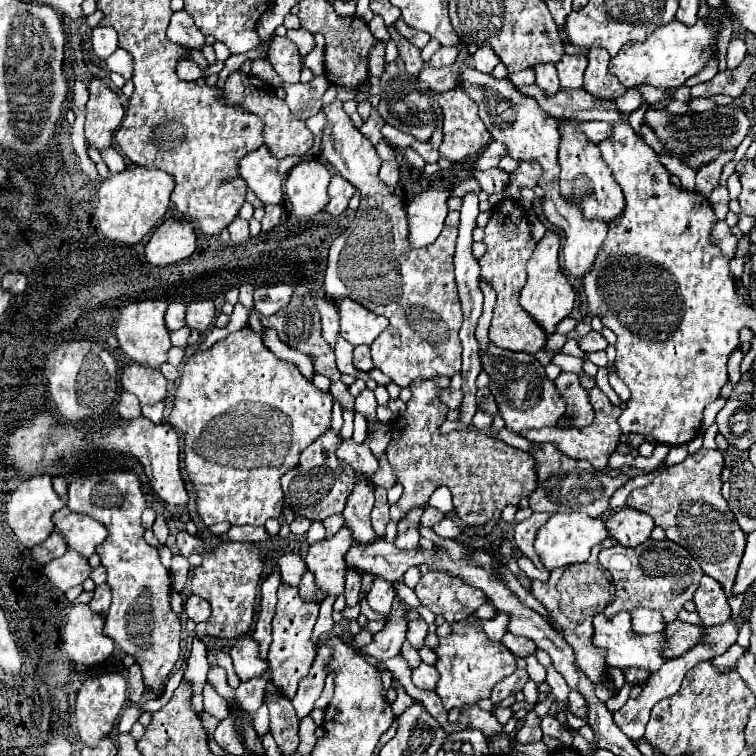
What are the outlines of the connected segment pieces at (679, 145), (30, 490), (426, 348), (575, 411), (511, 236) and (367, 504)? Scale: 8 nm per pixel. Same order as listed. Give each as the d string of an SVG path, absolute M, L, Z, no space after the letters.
M718 105L704 113L686 113L686 115L670 115L664 109L646 109L644 119L650 123L652 129L664 129L662 145L664 151L672 157L680 159L682 165L698 171L700 167L708 165L716 157L720 157L726 151L736 151L736 147L742 143L742 139L750 131L750 117L746 109L738 105Z
M34 475L26 481L20 483L20 487L12 493L10 503L6 507L6 519L8 525L12 527L14 535L20 539L20 543L28 549L32 549L34 545L43 543L52 531L54 531L54 523L52 523L52 515L54 511L62 509L66 503L58 497L58 493L52 487L52 479L50 475Z
M336 99L330 105L324 107L324 113L328 117L328 125L322 135L322 155L336 167L336 171L348 179L358 193L362 195L360 207L356 211L354 221L350 227L332 241L330 245L330 255L328 255L328 269L326 269L326 295L334 299L354 299L356 303L364 305L366 309L388 317L390 325L384 333L380 333L374 343L370 345L372 349L372 361L374 367L378 367L384 375L388 375L396 385L408 387L416 379L432 379L432 377L452 377L460 371L462 363L462 345L458 341L458 329L462 325L462 309L460 309L460 299L456 291L456 281L454 281L454 247L456 247L456 237L458 237L458 211L450 211L446 217L446 225L440 233L440 237L422 249L414 249L406 243L406 233L408 233L408 221L406 221L406 211L402 207L402 199L398 199L382 181L378 179L378 169L380 169L380 159L376 155L374 145L354 127L350 117L344 113L342 103Z
M562 371L554 379L554 385L566 403L566 413L558 419L558 425L574 429L586 427L594 419L594 409L590 407L590 397L588 397L590 391L580 385L578 375Z
M504 199L492 209L492 217L484 229L484 243L486 253L480 257L482 267L482 279L496 291L498 301L494 307L494 317L490 323L490 341L502 349L510 351L524 351L524 353L536 353L546 343L546 333L542 333L542 325L534 323L530 313L526 313L520 303L520 291L526 283L526 255L532 253L536 241L530 233L530 221L526 211L518 205L514 199Z
M358 477L354 493L348 497L348 503L344 509L346 527L352 533L354 545L366 547L378 541L378 535L374 533L372 523L370 523L372 505L374 505L374 491L368 487L368 481L364 477Z

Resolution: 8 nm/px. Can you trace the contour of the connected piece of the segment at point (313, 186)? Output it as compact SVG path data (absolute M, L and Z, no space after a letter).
M316 159L300 161L286 179L286 197L298 217L318 215L328 203L330 171Z

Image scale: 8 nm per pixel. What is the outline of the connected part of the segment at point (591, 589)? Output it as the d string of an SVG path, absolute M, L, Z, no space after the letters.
M594 549L592 559L578 563L578 565L568 565L568 567L550 571L550 579L546 583L534 579L530 583L530 591L546 607L552 627L556 631L560 631L560 635L572 647L574 657L576 657L576 665L588 675L588 679L594 685L610 685L606 651L596 647L594 641L592 641L592 637L594 637L594 629L592 629L594 615L602 613L602 609L606 607L608 601L614 601L614 583L612 583L610 571L604 569L598 563L598 559L596 559L598 553L600 551Z

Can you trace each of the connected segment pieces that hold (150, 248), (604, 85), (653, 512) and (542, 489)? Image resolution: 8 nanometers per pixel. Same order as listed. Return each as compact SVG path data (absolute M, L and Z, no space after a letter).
M166 219L150 237L146 245L146 259L152 265L164 267L186 259L196 249L196 235L190 221Z
M590 49L588 53L588 67L584 73L584 89L599 99L609 99L614 101L622 94L626 93L626 87L616 81L616 77L608 71L610 55L606 49Z
M702 447L694 455L686 457L682 463L664 469L650 485L634 489L628 495L628 507L648 513L654 519L654 523L664 529L668 539L676 541L678 545L684 545L690 551L690 555L700 563L702 571L722 585L732 607L732 619L740 629L746 623L742 617L744 599L742 595L734 595L732 587L738 563L744 553L746 535L738 527L732 511L728 509L720 493L722 469L724 469L722 453Z
M542 443L536 451L530 451L538 461L538 489L530 495L532 511L552 511L552 513L586 513L590 517L600 517L608 511L612 495L630 481L630 475L610 475L594 469L588 461L574 461L558 453L554 445Z

